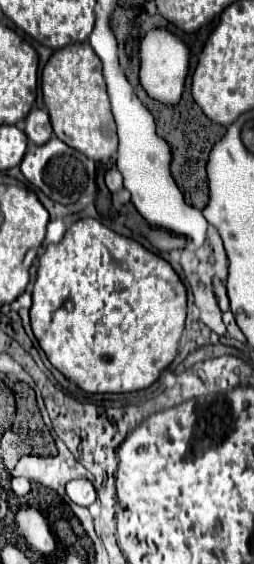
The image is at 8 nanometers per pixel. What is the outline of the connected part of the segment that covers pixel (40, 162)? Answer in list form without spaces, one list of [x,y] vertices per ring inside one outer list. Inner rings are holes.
[[[55,136],[43,146],[35,146],[33,142],[27,146],[25,158],[21,162],[21,172],[45,196],[49,196],[53,202],[59,202],[59,204],[65,204],[65,206],[67,204],[75,204],[81,196],[93,194],[97,190],[97,184],[95,184],[95,162],[89,160],[79,150],[69,148],[65,142],[61,142]],[[69,184],[71,184],[71,196],[69,196]]]

